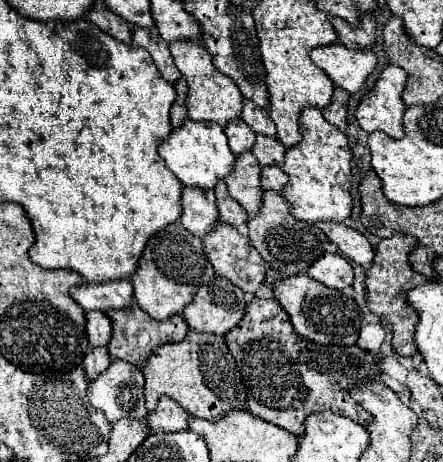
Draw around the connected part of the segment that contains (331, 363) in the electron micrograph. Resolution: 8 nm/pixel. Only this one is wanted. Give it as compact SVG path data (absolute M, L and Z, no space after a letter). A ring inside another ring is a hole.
M252 299L246 305L246 313L238 327L230 329L230 333L224 337L226 345L230 347L230 353L242 373L242 383L246 385L246 401L248 409L252 409L258 417L292 431L296 437L304 435L304 421L310 413L318 411L334 411L338 415L348 415L354 421L368 421L370 415L350 397L350 389L360 381L366 379L366 375L378 375L380 373L380 361L376 361L376 355L366 353L358 345L350 347L338 347L338 345L316 345L312 341L306 341L296 335L292 329L292 323L288 315L282 311L282 307L274 299Z

